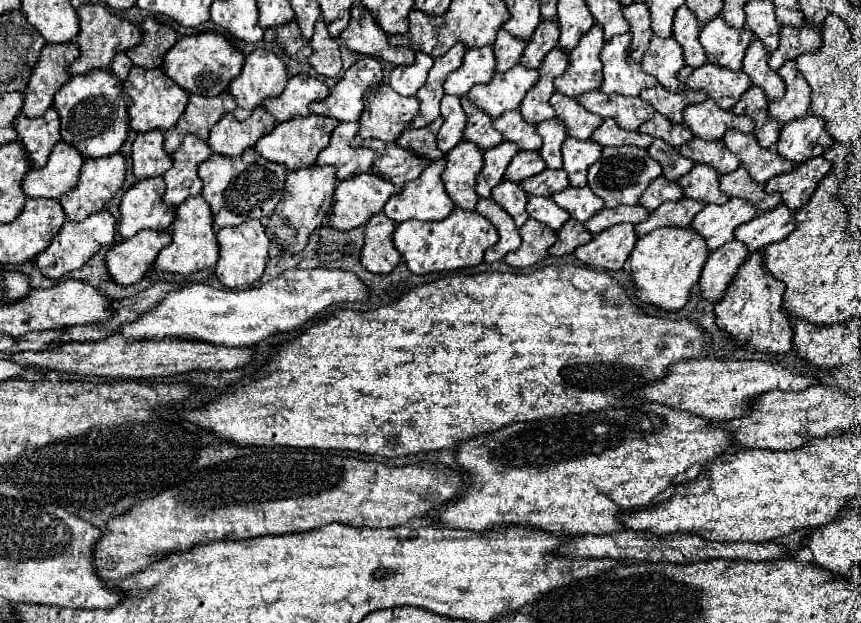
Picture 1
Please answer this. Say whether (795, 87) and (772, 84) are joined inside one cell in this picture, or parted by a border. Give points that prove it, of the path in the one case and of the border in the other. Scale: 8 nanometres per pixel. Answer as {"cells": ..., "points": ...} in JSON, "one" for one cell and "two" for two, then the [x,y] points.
{"cells":"two","points":[[769,102],[775,101],[776,99],[781,99],[782,97],[784,97],[784,93],[786,92],[784,80],[780,77],[778,70]]}

